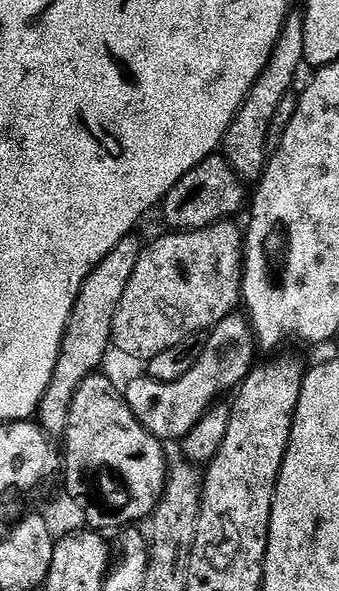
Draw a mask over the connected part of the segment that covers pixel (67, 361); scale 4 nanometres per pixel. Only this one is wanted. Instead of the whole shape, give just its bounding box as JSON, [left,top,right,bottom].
[37,235,144,434]

